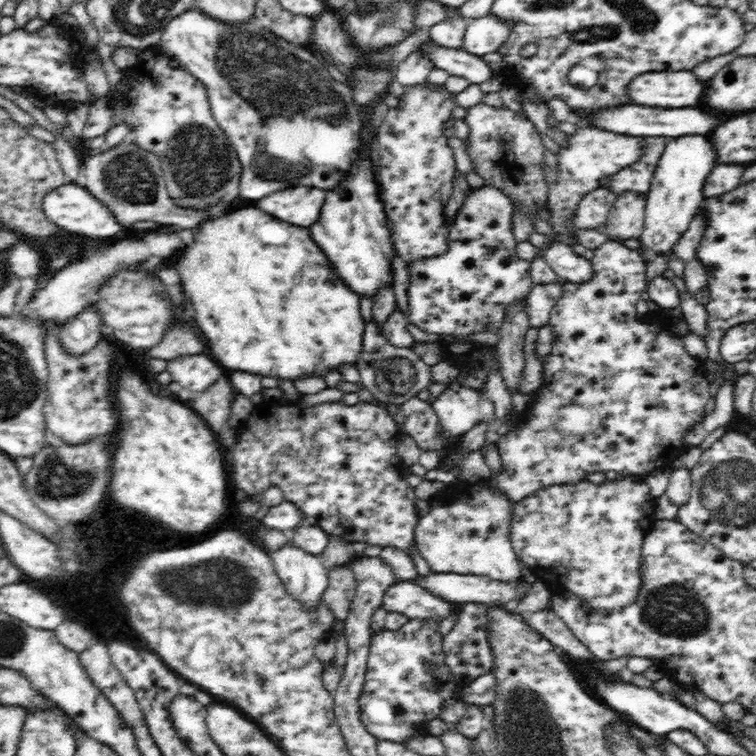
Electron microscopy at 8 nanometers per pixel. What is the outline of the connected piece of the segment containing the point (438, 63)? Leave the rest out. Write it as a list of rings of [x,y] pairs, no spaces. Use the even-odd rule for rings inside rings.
[[[430,38],[420,46],[420,49],[428,53],[435,68],[442,68],[452,76],[461,76],[468,80],[470,85],[488,82],[494,75],[482,57],[470,54],[464,49],[444,48],[435,44]]]

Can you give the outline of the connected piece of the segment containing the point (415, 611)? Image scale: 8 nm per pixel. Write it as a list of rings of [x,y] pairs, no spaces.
[[[396,580],[384,593],[381,607],[399,612],[409,620],[442,622],[452,614],[452,604],[426,592],[411,580]]]

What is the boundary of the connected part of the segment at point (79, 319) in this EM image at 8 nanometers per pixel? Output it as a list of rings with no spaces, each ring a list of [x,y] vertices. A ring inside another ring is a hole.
[[[92,304],[85,312],[74,316],[61,327],[60,334],[57,335],[62,349],[68,355],[76,357],[87,354],[103,339],[104,335],[101,332],[103,324],[100,311]]]

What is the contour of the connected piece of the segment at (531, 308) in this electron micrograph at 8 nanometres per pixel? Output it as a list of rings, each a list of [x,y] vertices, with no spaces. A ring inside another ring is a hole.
[[[559,277],[556,283],[536,285],[530,289],[525,302],[525,310],[530,322],[530,327],[538,328],[549,325],[550,314],[556,302],[562,296],[564,281]]]

